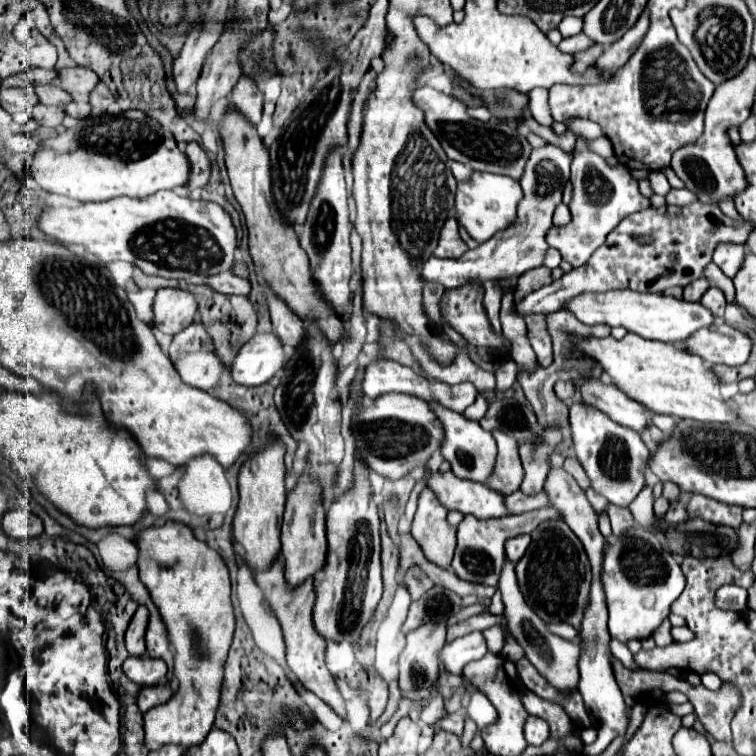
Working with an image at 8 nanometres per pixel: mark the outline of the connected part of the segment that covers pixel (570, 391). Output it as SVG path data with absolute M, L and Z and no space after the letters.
M556 382L556 386L554 386L554 392L556 392L556 396L558 396L560 400L568 402L570 398L574 398L574 394L576 394L576 388L572 386L572 382Z

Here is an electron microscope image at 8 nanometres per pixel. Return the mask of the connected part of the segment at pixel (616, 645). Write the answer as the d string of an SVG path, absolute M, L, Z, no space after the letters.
M612 640L612 654L614 654L614 658L618 658L628 670L642 670L642 668L634 662L634 654L628 650L628 646Z

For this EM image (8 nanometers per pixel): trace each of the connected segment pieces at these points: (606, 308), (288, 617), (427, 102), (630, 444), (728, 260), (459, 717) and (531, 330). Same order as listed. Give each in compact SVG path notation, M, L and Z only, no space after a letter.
M608 290L608 294L580 294L580 298L568 302L566 306L584 324L608 324L624 326L628 332L636 332L648 340L660 340L666 344L684 342L696 330L714 324L714 314L700 306L700 302L686 302L664 294L642 294L632 290Z
M274 564L270 570L260 572L254 576L256 584L262 588L264 598L270 602L270 606L276 612L276 618L282 626L284 640L286 640L286 664L294 672L294 676L318 698L322 698L342 720L346 720L346 700L336 684L336 678L326 668L326 642L324 638L316 636L316 630L312 626L312 602L314 602L314 590L312 582L306 582L304 586L298 586L296 590L288 590L284 586L284 576L280 574L280 568Z
M428 86L416 88L412 94L412 102L420 110L424 110L426 126L438 138L438 142L442 144L450 160L456 160L478 172L504 174L514 180L520 180L520 174L524 172L524 166L530 158L532 148L516 128L510 128L508 124L502 124L502 122L486 122L486 124L478 122L466 114L464 102Z
M580 402L570 406L570 432L574 454L590 480L590 488L602 494L610 504L628 506L646 486L644 470L648 466L650 454L640 436L634 430L616 426L610 418L604 418L600 410L586 408Z
M722 242L714 250L714 264L730 278L736 276L736 272L742 266L742 260L744 260L744 246L742 244Z
M462 712L450 714L450 716L446 716L444 720L440 720L436 728L448 730L448 732L454 732L454 734L460 736L460 734L462 734L462 728L464 728L464 714L462 714Z
M528 314L528 316L524 316L524 320L528 326L528 340L536 352L538 364L544 368L550 366L552 364L552 340L546 330L546 316L544 314Z

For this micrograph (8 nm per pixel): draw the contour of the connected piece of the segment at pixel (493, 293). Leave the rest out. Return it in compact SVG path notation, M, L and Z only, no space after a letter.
M484 282L484 308L488 312L490 324L496 332L500 332L500 320L498 320L498 312L500 312L500 298L502 298L502 290L500 286L494 282Z

